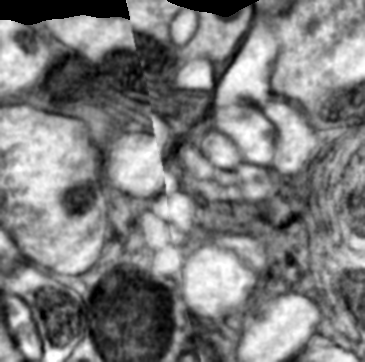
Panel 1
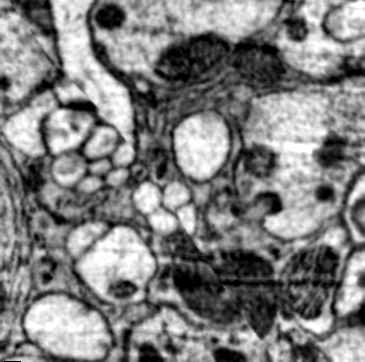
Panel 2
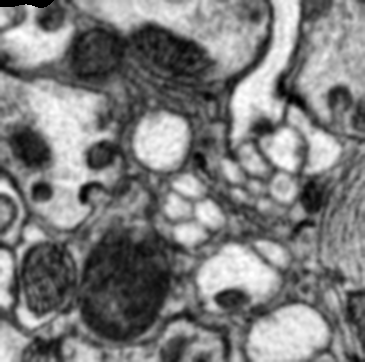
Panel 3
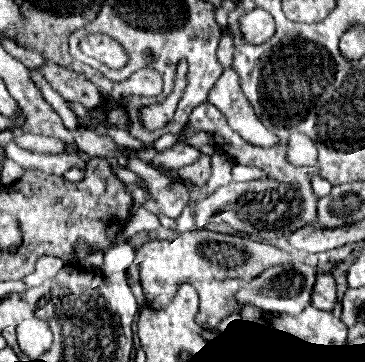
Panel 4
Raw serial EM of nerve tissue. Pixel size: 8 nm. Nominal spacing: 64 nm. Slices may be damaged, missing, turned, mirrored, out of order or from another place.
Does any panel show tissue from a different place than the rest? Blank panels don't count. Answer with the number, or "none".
4

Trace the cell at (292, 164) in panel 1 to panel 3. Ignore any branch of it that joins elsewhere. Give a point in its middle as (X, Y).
(325, 152)

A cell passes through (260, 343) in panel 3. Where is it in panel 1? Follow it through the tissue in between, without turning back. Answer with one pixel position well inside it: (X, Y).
(284, 325)

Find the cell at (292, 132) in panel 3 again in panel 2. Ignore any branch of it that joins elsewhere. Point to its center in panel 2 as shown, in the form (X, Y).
(66, 128)

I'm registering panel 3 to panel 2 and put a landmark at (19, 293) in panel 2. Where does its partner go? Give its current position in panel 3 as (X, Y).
(331, 302)

